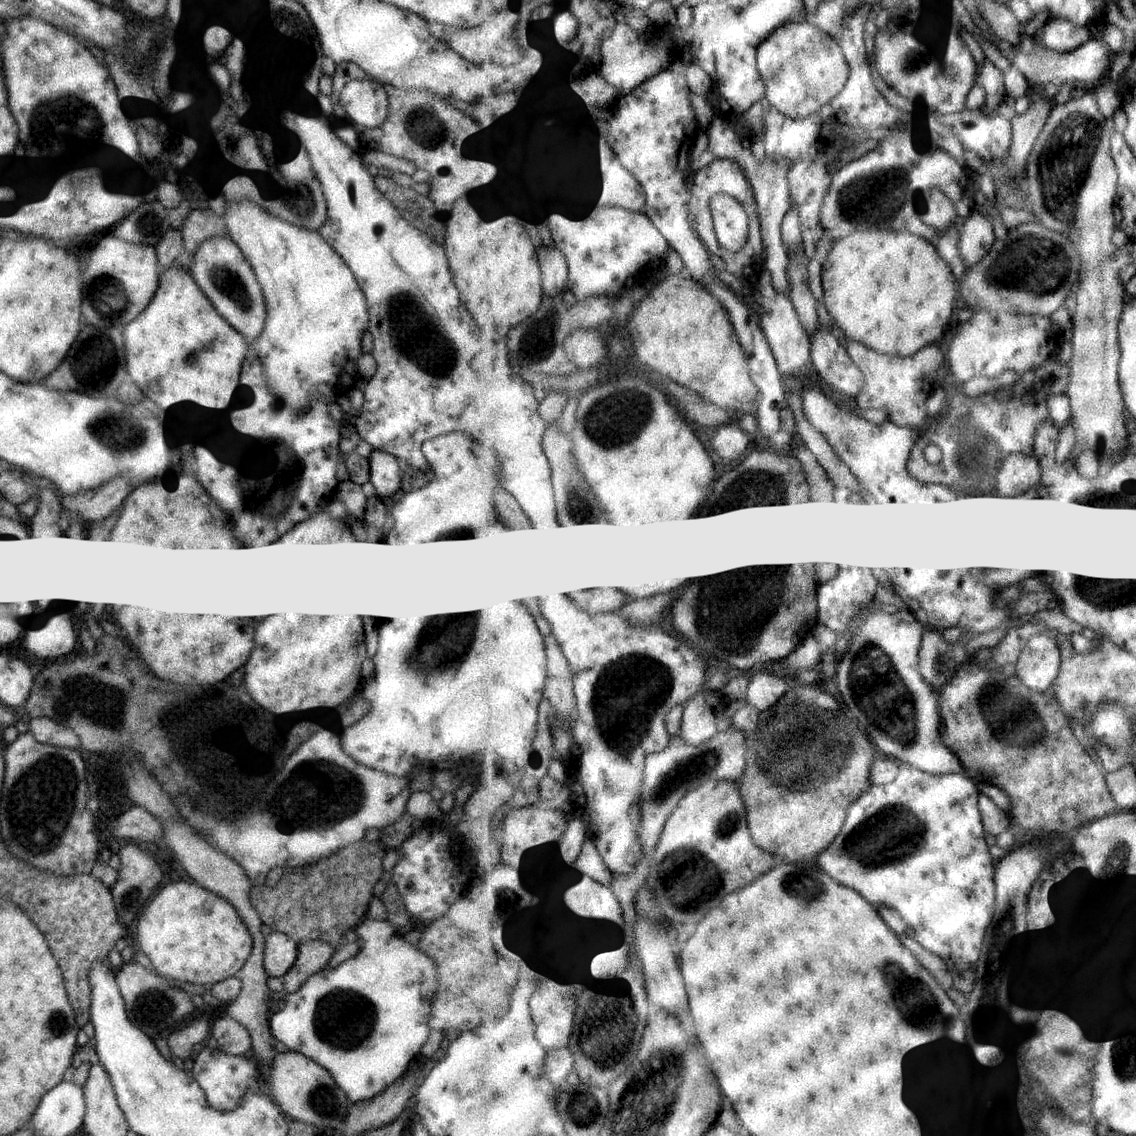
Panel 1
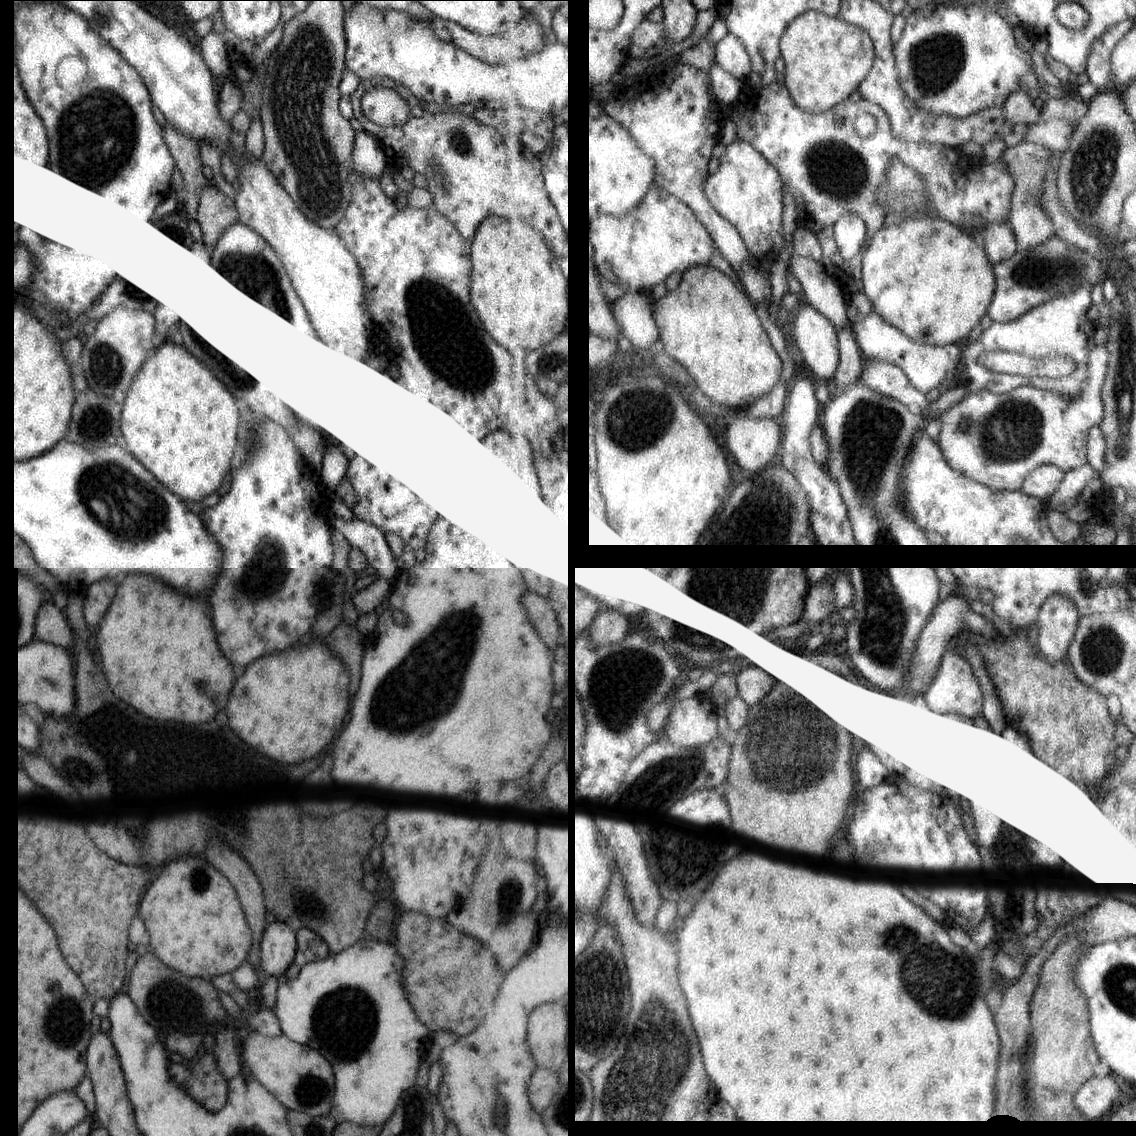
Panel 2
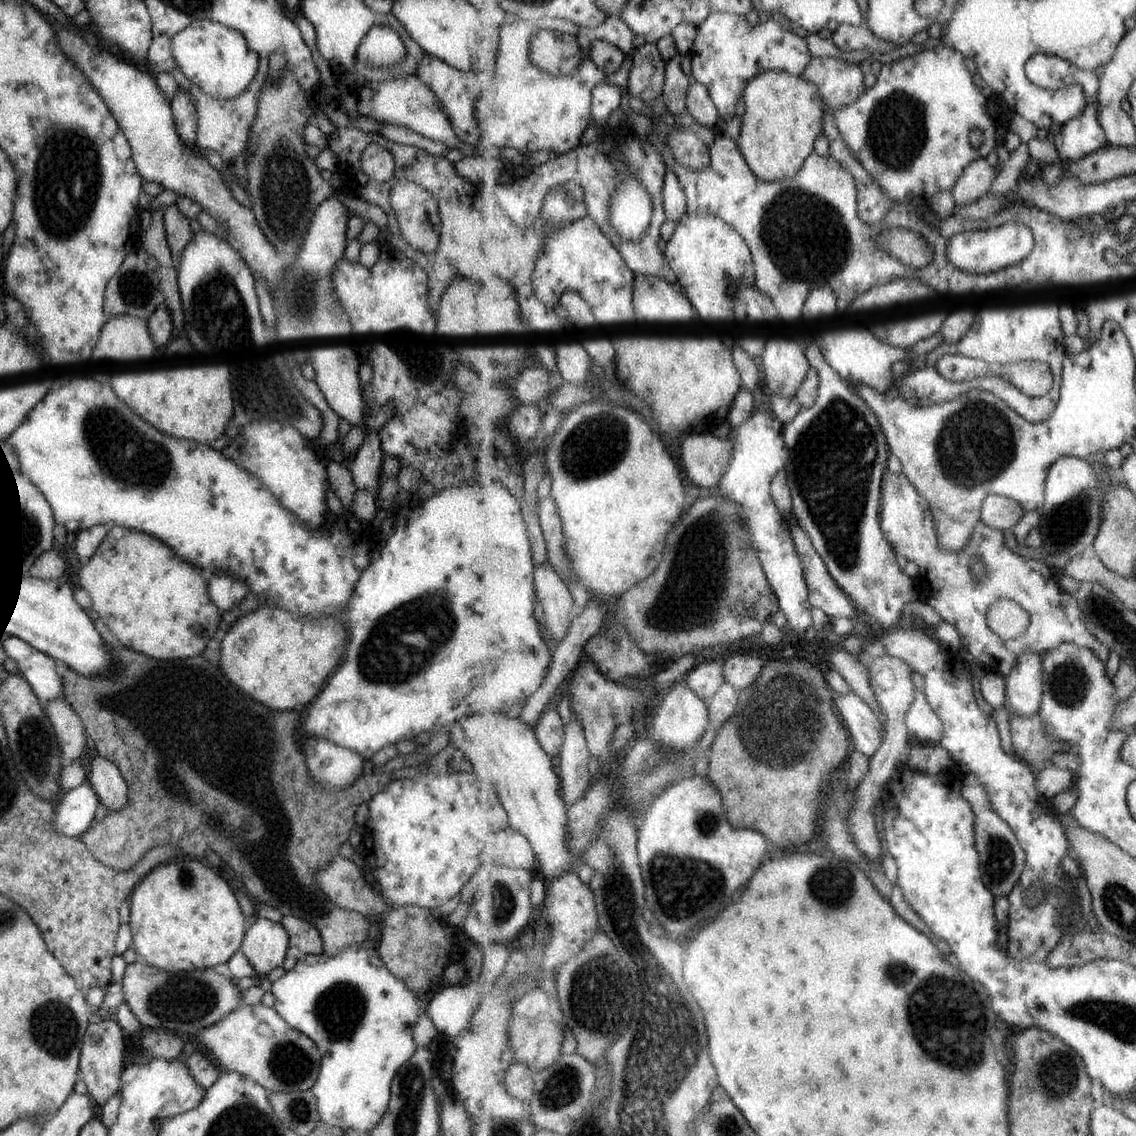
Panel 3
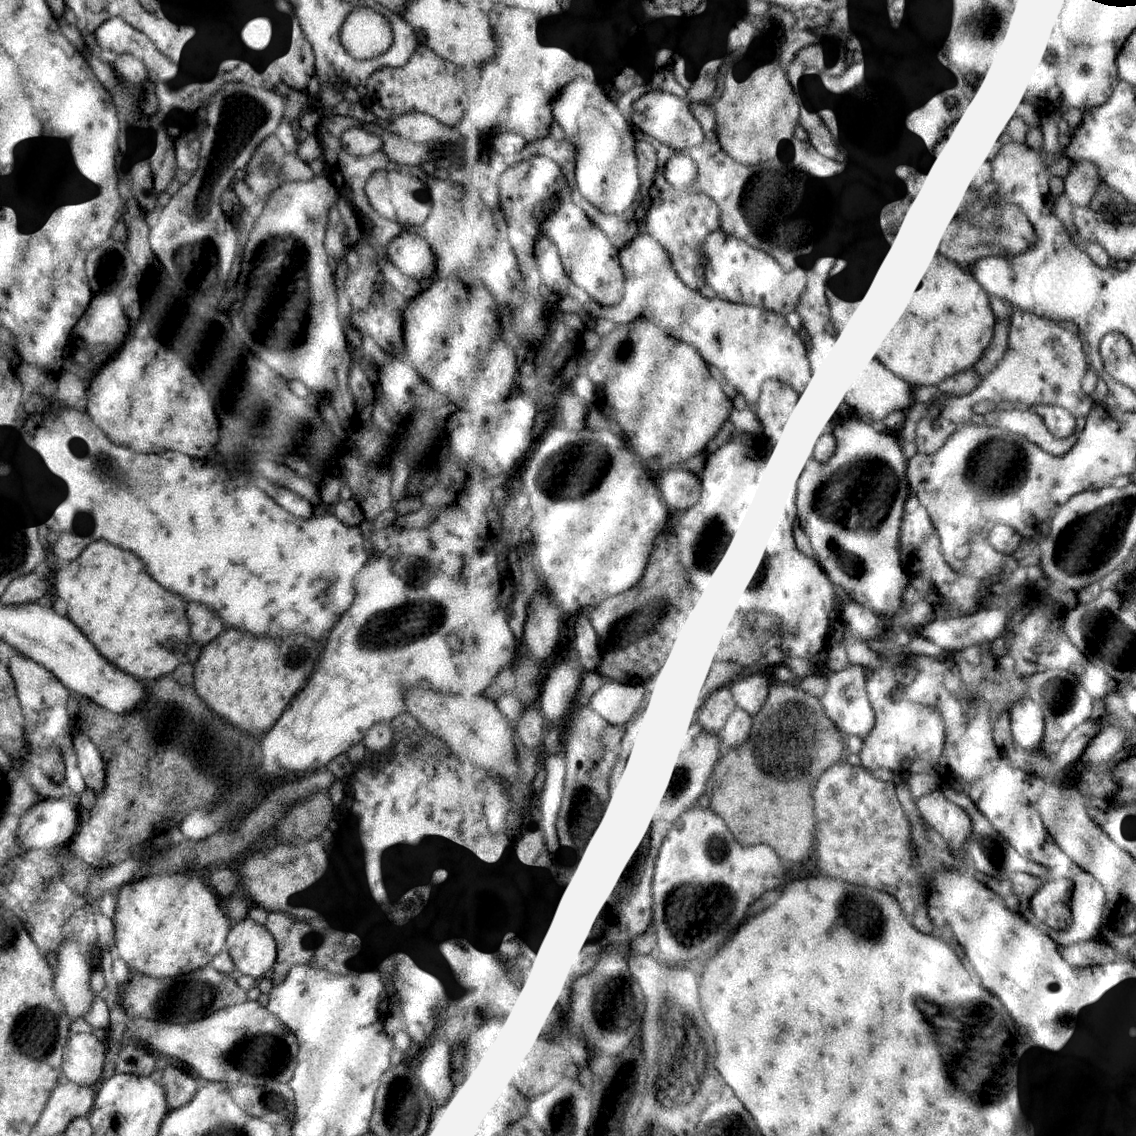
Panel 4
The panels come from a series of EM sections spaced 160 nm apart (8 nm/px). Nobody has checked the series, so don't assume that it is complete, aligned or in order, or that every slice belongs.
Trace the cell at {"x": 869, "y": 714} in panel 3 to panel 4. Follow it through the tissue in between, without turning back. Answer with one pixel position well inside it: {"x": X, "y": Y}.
{"x": 847, "y": 702}

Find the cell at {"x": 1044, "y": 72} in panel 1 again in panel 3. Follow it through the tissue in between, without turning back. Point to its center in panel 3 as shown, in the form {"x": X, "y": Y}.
{"x": 1116, "y": 79}

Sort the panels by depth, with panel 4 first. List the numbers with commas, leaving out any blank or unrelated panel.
4, 3, 2, 1

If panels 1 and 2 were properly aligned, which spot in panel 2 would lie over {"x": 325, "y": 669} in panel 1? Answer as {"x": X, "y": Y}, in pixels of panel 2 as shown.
{"x": 322, "y": 693}

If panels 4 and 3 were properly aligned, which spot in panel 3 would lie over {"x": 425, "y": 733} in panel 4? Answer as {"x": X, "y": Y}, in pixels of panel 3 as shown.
{"x": 445, "y": 737}

